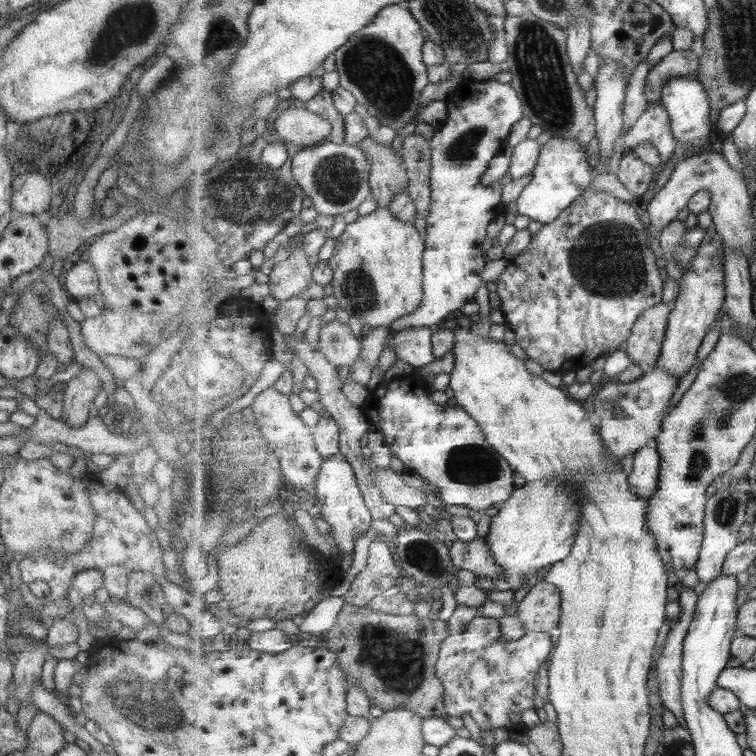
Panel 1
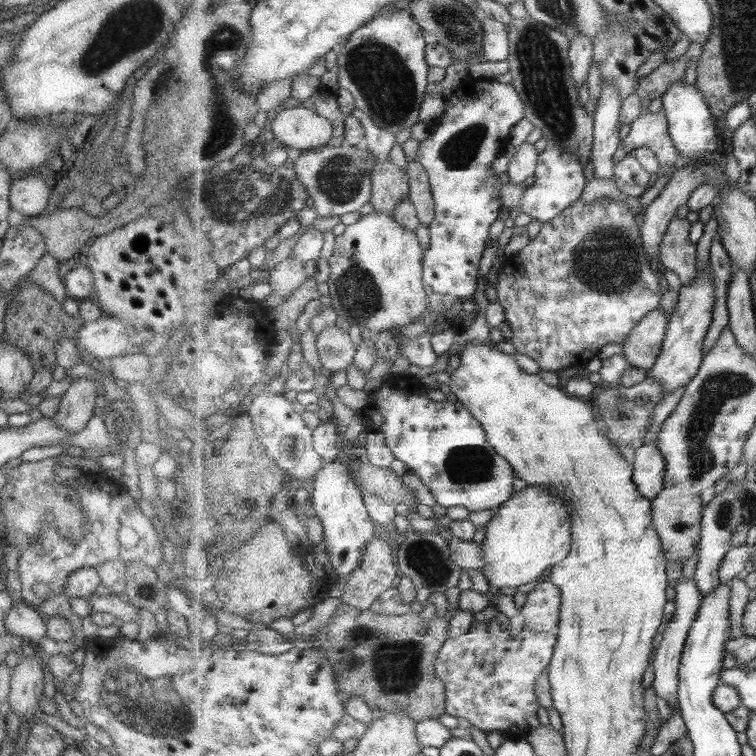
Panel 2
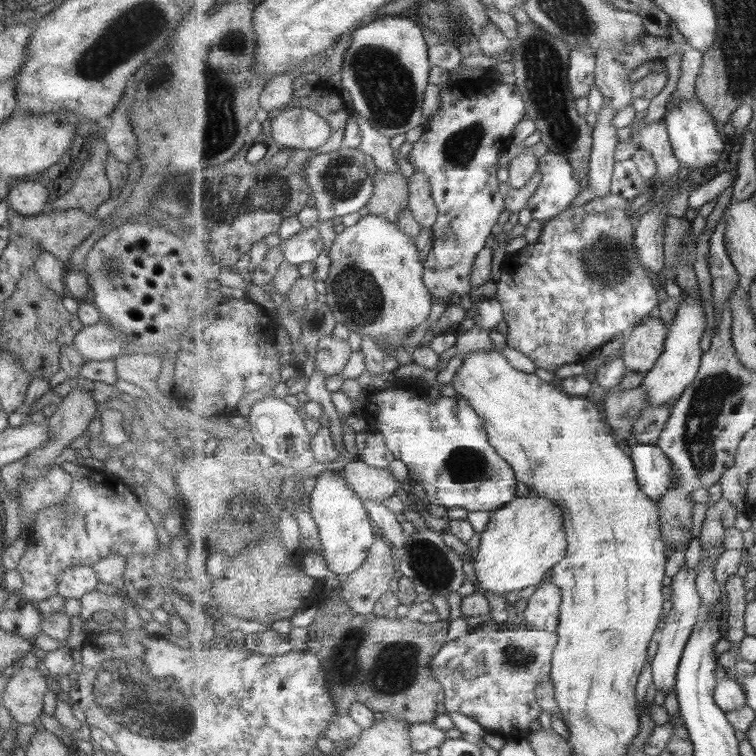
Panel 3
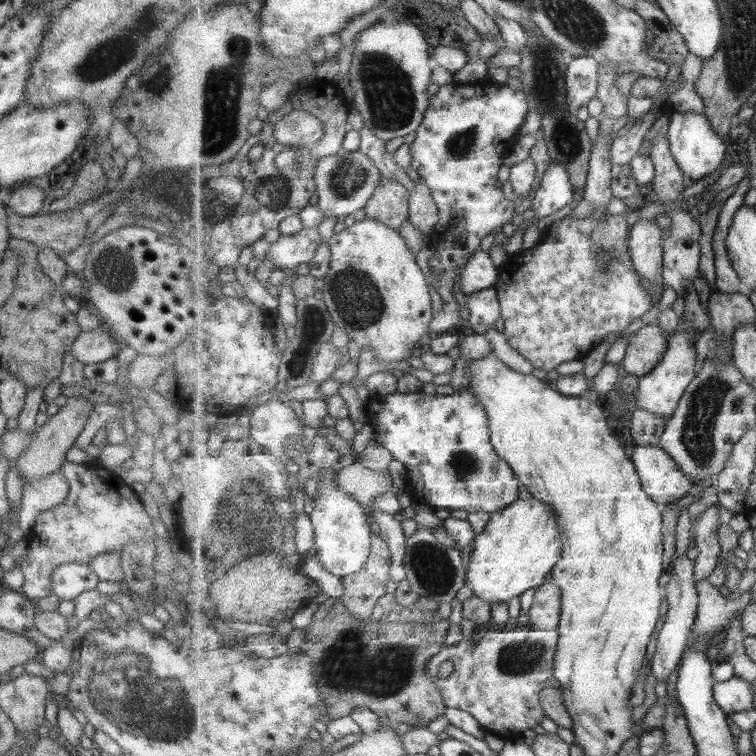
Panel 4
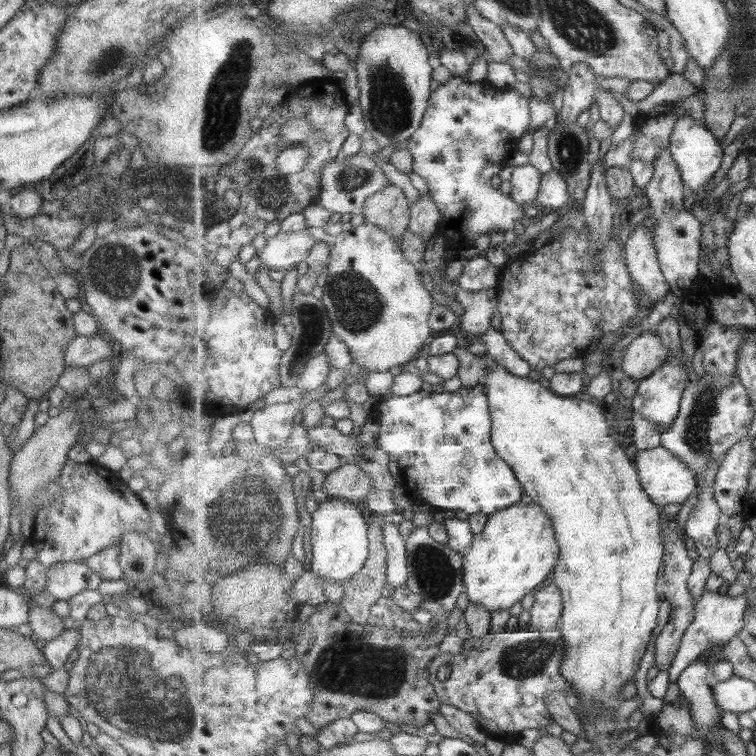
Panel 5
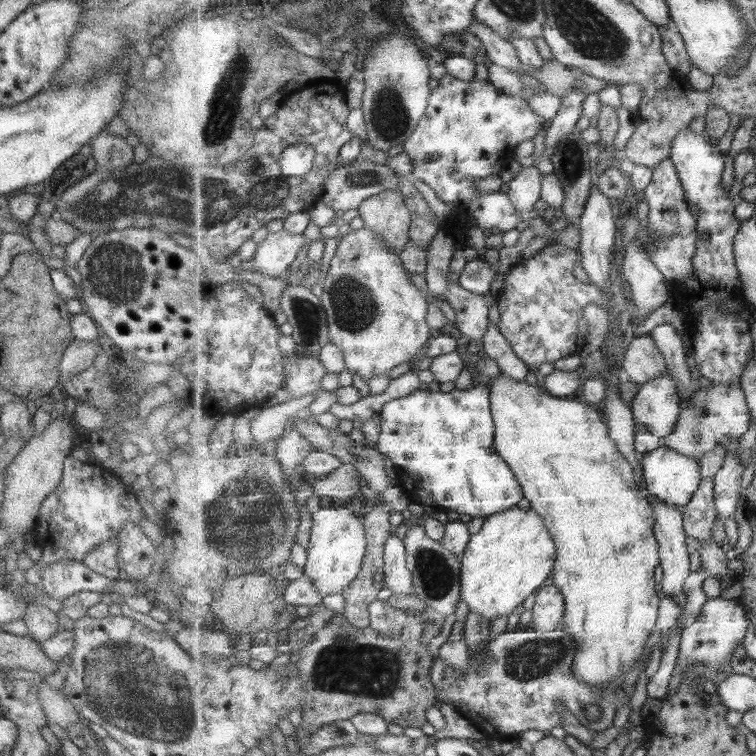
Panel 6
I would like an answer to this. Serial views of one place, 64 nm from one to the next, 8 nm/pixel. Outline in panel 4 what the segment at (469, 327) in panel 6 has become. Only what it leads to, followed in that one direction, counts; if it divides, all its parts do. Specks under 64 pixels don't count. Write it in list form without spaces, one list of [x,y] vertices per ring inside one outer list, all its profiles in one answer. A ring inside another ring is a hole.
[[[488,288],[470,295],[464,303],[470,311],[469,324],[477,334],[487,334],[502,318],[499,297],[495,288]]]

